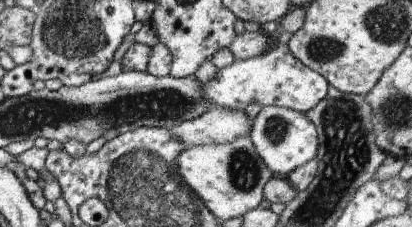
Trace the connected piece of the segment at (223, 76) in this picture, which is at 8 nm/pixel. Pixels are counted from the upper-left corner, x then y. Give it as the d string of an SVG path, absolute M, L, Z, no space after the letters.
M275 39L262 55L252 57L252 59L235 59L231 65L218 70L216 79L200 87L202 97L210 101L214 108L226 107L226 109L245 111L250 103L258 103L262 108L276 105L305 114L326 97L328 90L329 83L324 77L300 63L290 53L288 44L284 45Z

